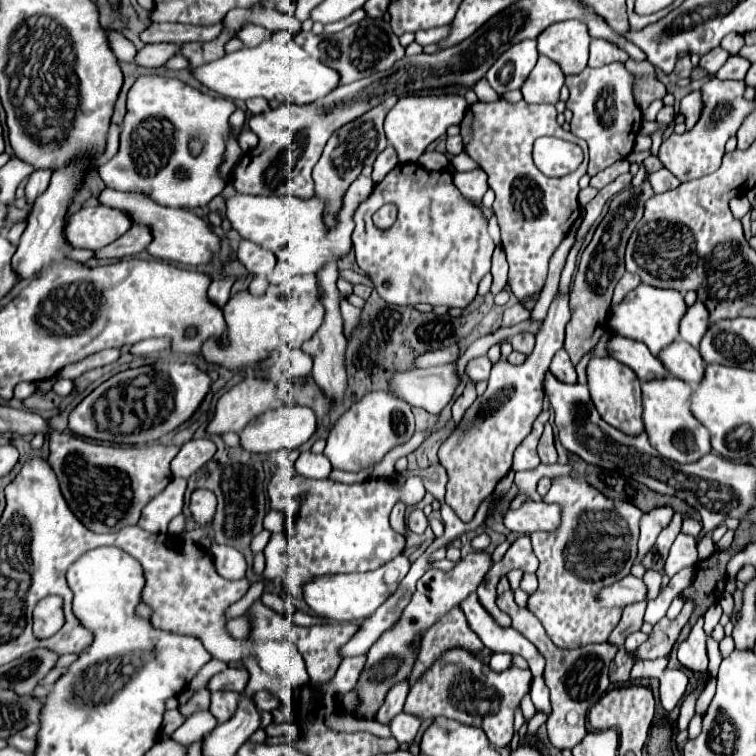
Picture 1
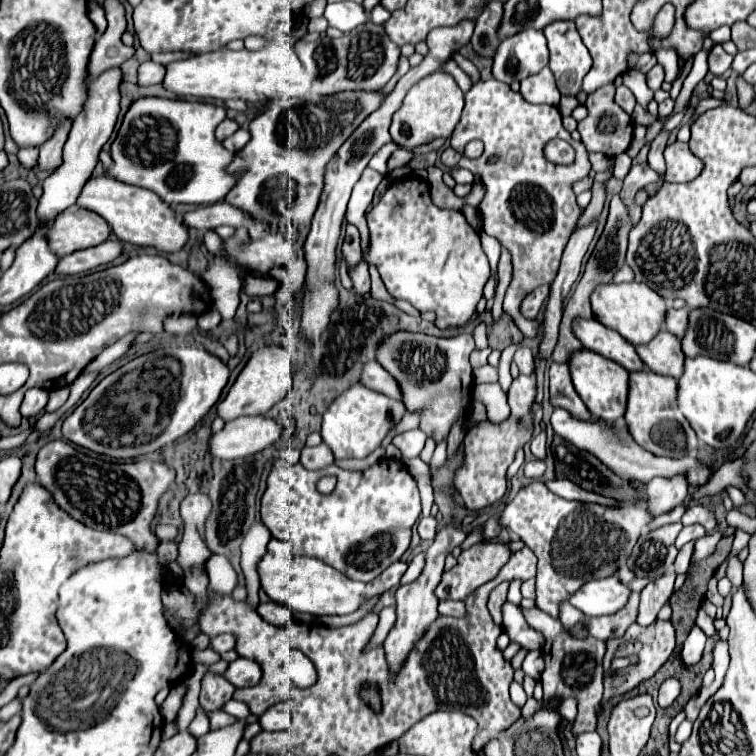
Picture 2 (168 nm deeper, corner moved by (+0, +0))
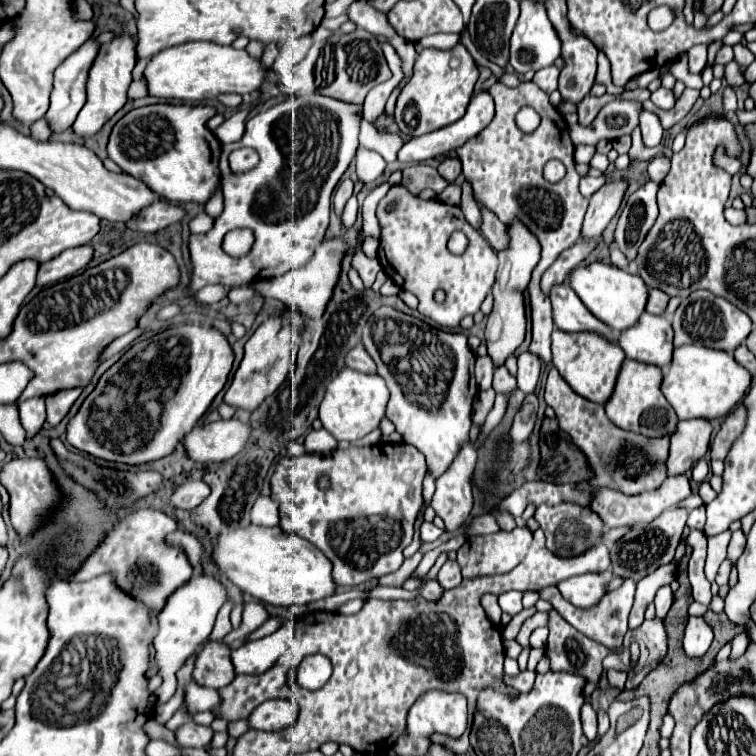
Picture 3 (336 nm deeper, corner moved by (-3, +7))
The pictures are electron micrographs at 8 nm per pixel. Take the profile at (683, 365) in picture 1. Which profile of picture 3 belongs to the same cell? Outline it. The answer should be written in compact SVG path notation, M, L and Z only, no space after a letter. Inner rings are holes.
M644 312L636 326L620 332L618 346L624 350L626 358L666 368L674 352L672 324L664 316Z

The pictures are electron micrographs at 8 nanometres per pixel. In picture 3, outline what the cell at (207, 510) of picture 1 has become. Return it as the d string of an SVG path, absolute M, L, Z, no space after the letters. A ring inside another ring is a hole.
M186 482L182 486L178 486L178 490L172 494L170 502L176 508L184 508L184 510L192 510L198 504L202 504L202 500L210 494L208 484L204 482Z

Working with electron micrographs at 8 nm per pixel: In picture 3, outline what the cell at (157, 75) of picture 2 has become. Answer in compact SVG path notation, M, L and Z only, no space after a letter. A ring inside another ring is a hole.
M142 76L140 80L134 80L128 88L128 98L142 98L148 94L148 88L146 88L146 78Z

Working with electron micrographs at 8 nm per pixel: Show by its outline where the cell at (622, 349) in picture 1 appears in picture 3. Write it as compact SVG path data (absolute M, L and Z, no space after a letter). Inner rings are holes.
M558 284L550 292L552 300L552 312L554 312L554 324L564 332L596 332L610 342L616 342L616 334L584 308L582 300L572 292L572 288Z

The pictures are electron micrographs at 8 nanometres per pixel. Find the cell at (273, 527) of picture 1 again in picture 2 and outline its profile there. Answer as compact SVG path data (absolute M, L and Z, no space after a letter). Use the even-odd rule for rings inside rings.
M279 539L269 541L267 553L257 563L261 589L267 593L267 597L271 601L287 605L293 611L311 613L311 615L317 615L317 617L353 613L363 603L363 599L373 597L373 595L381 595L381 593L385 593L393 587L399 587L399 581L401 581L405 571L407 571L407 563L397 561L391 567L387 567L385 573L381 573L377 579L373 579L369 583L351 581L351 579L345 579L345 575L341 575L331 565L323 563L321 559L293 555L291 545L285 543L285 541L279 541Z

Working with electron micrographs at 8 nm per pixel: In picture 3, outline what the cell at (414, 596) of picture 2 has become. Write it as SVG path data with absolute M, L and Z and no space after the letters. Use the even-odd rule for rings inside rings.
M472 442L464 444L456 454L456 460L448 466L448 472L436 480L436 492L432 496L432 508L444 518L446 532L462 528L472 510L472 486L470 474L476 464L476 450Z

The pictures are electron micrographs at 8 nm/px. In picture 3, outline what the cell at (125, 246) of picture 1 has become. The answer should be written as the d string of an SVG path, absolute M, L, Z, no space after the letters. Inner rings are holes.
M84 244L80 248L72 248L68 252L62 252L60 256L40 264L38 270L38 286L54 284L58 280L74 276L78 270L88 266L88 262L94 258L94 246Z

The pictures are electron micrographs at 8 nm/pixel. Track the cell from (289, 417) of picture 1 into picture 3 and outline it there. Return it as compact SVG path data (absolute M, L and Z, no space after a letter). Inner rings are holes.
M238 418L218 420L202 428L194 428L184 436L184 448L196 462L222 462L230 460L250 440L250 424Z

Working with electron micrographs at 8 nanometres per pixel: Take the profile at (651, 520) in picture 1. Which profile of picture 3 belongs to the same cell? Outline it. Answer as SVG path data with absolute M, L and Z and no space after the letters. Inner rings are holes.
M680 420L670 438L670 454L666 460L668 476L680 476L708 452L712 426L708 420Z

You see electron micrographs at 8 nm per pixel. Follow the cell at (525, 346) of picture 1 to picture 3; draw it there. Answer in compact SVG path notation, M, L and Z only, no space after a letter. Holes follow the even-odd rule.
M522 352L518 356L518 388L522 392L530 394L536 388L536 384L538 384L540 370L542 370L540 358L532 356L530 352Z

